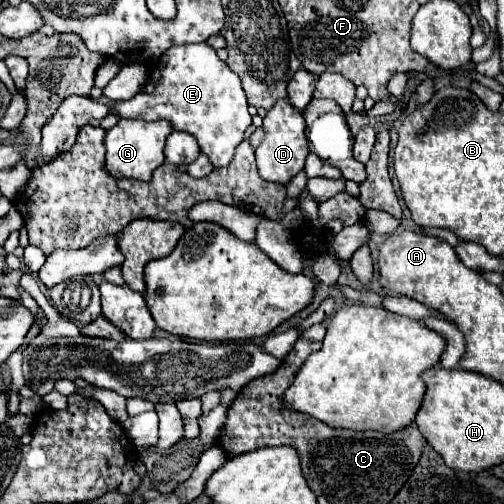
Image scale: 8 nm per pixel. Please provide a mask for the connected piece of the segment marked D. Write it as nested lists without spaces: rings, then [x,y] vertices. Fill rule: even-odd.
[[[283,99],[283,101],[277,101],[271,111],[267,111],[267,117],[263,119],[263,131],[265,135],[259,147],[255,149],[259,175],[265,181],[287,185],[303,169],[305,159],[309,155],[307,137],[305,137],[305,119],[287,99]]]

